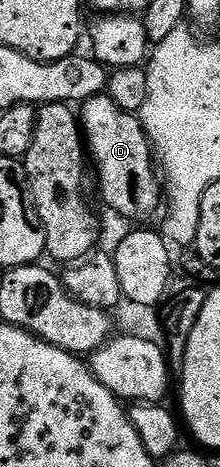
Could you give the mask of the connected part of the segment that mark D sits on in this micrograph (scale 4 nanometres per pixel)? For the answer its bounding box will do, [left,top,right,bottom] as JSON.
[80,92,164,224]

